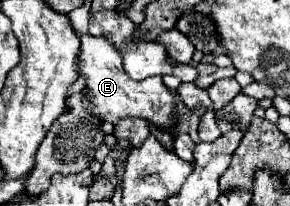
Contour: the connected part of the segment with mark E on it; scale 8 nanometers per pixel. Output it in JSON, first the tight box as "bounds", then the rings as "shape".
{"bounds":[75,30,207,143],"shape":[[[75,30],[75,34],[81,38],[81,50],[77,56],[77,66],[79,66],[79,76],[85,78],[85,94],[87,94],[87,102],[89,108],[95,116],[101,116],[103,120],[117,124],[117,120],[127,118],[127,116],[139,116],[147,122],[151,122],[153,126],[171,130],[175,136],[179,134],[189,134],[195,143],[199,143],[198,126],[203,114],[207,108],[202,107],[196,112],[187,110],[181,104],[181,98],[177,96],[177,92],[171,92],[161,76],[151,76],[147,80],[131,80],[127,76],[127,72],[121,68],[121,56],[117,56],[113,44],[109,44],[109,40],[101,40],[89,34],[81,34]]]}

